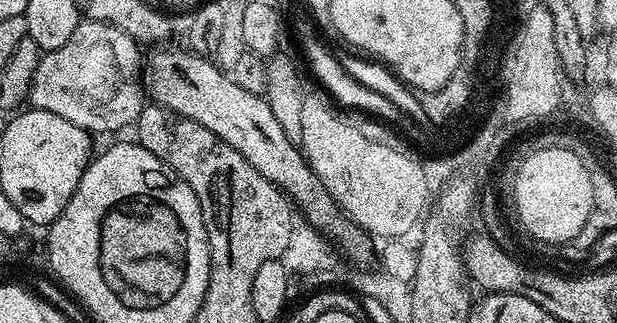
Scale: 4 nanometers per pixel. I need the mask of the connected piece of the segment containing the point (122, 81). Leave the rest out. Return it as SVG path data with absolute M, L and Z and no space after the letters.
M81 20L80 26L62 43L62 47L49 49L41 56L36 78L32 80L32 90L27 100L31 108L50 111L70 119L78 127L88 130L89 134L116 133L133 124L140 116L146 104L146 94L142 88L142 52L141 46L126 31L104 21Z

